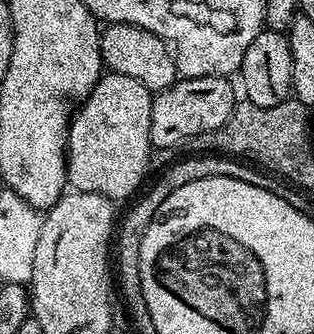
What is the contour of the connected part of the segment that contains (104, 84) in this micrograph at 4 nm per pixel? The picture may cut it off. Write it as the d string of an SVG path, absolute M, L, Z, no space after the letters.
M111 71L103 74L90 96L79 107L82 108L79 111L77 108L73 112L70 130L66 136L67 184L75 191L100 193L111 201L126 198L129 200L143 186L142 178L146 175L146 166L149 165L152 154L150 145L152 92L144 89L144 85L136 81L136 77L124 77L120 73Z

